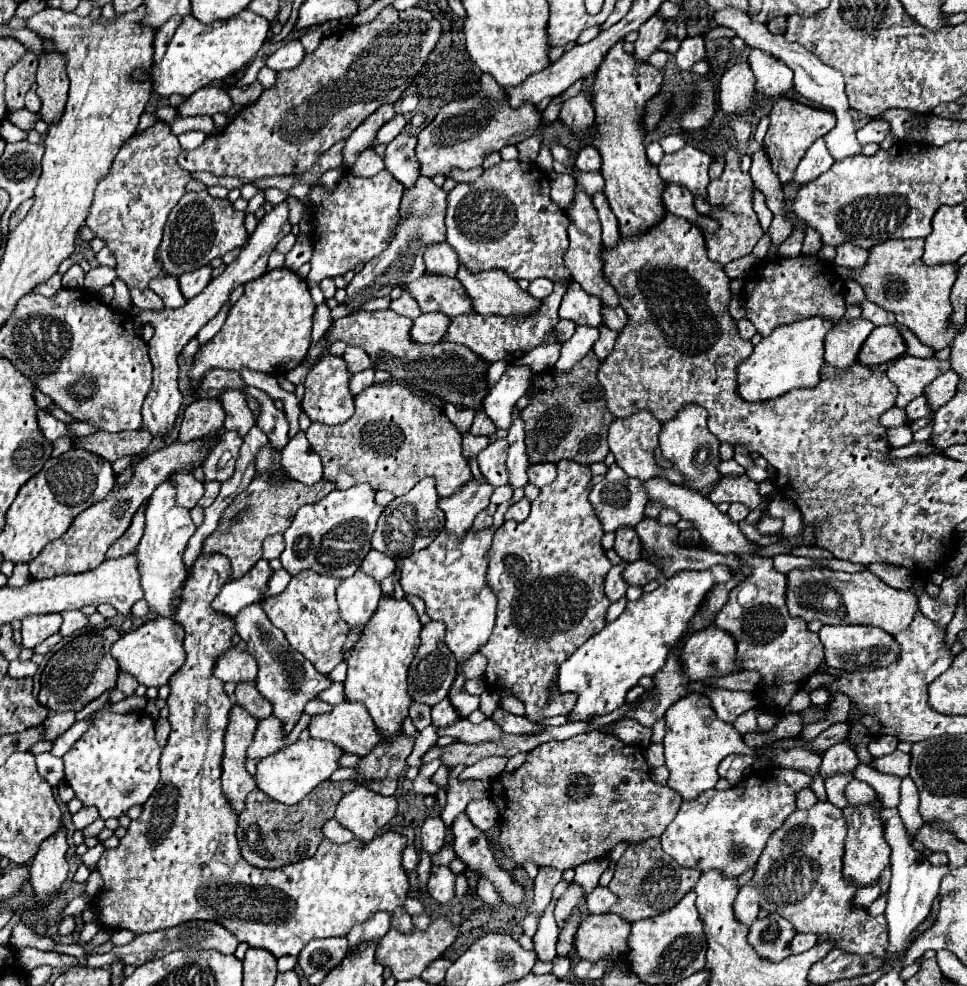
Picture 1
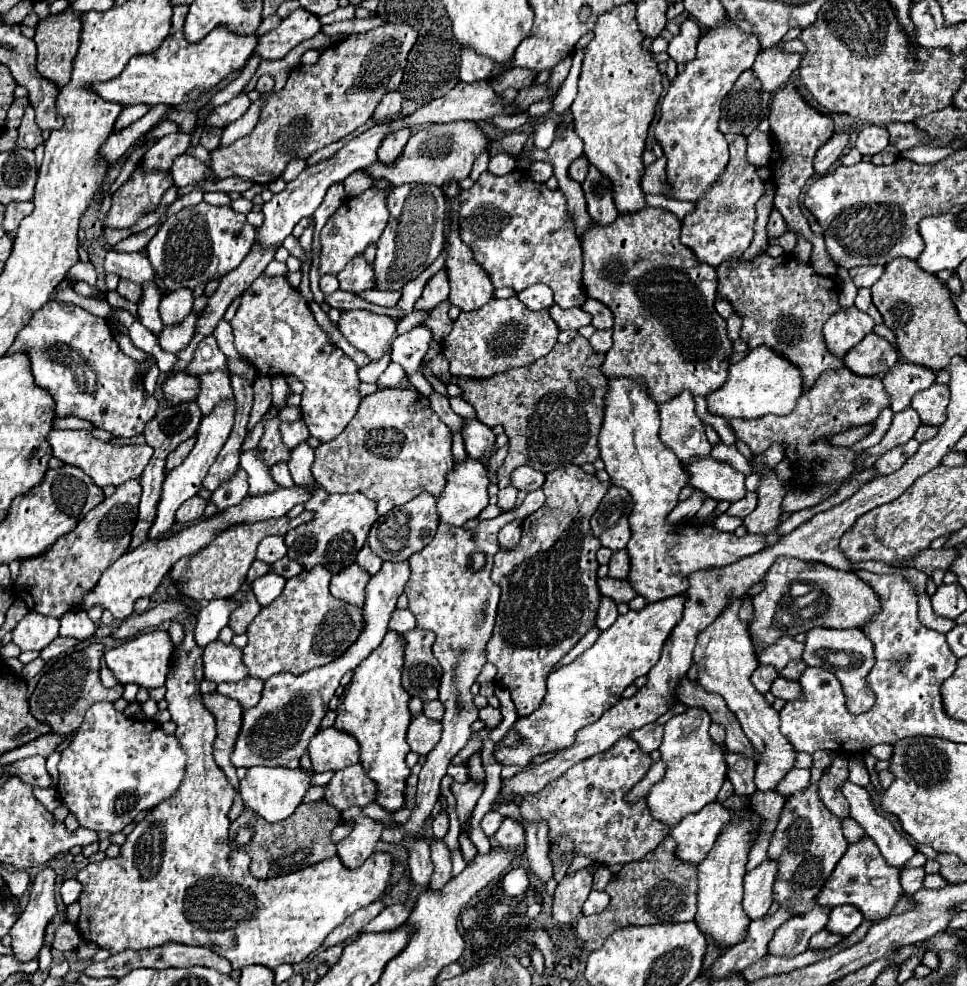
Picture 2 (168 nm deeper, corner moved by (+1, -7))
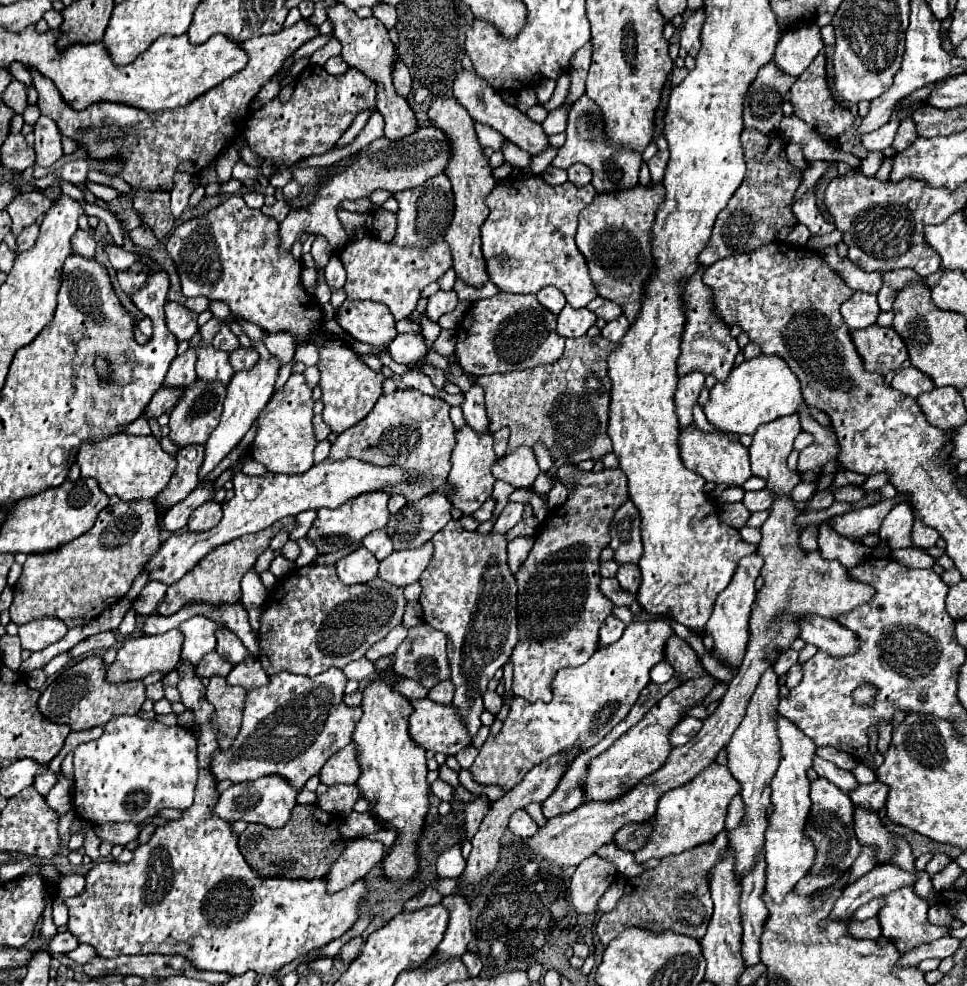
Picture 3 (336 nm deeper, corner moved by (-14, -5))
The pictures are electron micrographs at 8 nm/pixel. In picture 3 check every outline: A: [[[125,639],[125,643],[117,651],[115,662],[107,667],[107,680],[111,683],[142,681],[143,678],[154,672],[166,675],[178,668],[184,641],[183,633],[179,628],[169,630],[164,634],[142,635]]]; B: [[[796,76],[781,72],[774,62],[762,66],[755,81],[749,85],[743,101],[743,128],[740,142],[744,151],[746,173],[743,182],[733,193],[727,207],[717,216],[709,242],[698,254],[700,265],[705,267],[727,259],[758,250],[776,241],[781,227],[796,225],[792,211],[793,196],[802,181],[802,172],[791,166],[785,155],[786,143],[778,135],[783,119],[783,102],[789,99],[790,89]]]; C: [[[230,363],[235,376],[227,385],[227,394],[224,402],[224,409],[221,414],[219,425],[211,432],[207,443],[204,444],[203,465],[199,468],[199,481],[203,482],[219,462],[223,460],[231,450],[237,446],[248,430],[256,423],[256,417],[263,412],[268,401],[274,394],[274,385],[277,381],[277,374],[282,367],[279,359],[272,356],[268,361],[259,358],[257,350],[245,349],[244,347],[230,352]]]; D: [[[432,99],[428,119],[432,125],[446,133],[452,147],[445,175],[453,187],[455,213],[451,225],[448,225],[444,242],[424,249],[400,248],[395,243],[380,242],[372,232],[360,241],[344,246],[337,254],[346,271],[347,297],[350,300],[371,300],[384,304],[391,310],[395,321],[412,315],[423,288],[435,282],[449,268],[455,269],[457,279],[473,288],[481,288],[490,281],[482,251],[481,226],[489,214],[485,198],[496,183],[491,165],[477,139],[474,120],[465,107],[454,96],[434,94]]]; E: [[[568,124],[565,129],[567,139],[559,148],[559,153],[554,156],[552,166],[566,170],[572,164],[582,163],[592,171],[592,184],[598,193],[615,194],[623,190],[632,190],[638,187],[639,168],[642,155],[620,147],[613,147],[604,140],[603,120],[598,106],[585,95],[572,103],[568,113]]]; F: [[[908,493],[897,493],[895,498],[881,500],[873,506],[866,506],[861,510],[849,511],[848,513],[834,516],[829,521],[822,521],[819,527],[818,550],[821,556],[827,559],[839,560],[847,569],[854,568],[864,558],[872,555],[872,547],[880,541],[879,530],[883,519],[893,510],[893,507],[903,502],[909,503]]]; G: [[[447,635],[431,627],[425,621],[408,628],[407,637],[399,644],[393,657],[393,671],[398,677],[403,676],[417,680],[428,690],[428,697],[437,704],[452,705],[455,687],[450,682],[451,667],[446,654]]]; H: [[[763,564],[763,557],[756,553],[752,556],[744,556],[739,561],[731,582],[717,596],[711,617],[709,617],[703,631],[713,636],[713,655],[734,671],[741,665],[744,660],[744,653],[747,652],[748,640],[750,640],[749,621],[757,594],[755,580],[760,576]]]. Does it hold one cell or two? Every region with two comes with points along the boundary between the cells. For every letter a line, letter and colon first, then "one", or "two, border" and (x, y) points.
A: one
B: two, border (744, 129), (757, 129), (763, 133), (776, 134)
C: two, border (259, 358), (250, 369), (235, 371)
D: two, border (444, 242), (449, 247), (452, 267)
E: one
F: two, border (828, 521), (838, 533), (860, 540), (871, 547)
G: two, border (449, 680), (441, 680), (428, 691)
H: one

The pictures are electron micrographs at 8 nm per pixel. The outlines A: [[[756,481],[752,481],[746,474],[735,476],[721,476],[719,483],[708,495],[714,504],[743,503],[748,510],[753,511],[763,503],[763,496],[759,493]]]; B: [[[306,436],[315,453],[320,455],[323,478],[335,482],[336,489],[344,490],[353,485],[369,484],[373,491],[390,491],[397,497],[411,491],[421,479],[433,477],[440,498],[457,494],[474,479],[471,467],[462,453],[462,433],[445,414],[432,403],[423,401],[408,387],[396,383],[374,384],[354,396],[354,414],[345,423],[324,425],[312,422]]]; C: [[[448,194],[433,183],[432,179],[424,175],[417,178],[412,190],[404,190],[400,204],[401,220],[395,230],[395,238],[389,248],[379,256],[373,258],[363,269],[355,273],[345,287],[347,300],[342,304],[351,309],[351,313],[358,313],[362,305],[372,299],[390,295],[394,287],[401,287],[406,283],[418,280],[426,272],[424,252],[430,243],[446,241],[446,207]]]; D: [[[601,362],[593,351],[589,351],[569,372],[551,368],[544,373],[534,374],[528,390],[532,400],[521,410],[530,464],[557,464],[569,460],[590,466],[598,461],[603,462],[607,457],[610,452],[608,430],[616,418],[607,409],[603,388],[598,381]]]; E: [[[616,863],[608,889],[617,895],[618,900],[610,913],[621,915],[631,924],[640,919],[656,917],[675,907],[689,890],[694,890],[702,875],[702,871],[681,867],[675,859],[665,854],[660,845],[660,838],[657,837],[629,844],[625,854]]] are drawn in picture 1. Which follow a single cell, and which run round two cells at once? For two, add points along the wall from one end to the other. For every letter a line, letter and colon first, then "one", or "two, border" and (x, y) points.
A: one
B: one
C: one
D: one
E: one

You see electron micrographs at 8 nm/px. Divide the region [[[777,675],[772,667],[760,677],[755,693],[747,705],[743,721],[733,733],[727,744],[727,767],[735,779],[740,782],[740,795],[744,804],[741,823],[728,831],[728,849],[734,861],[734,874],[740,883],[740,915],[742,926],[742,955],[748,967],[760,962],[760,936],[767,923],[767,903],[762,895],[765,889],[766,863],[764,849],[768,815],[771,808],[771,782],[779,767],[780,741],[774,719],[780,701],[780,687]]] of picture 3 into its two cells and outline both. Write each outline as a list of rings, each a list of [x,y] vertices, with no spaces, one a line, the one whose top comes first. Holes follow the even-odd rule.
[[[772,667],[760,677],[755,693],[747,705],[743,721],[733,733],[727,744],[727,767],[735,779],[740,782],[740,795],[744,804],[744,815],[741,823],[728,831],[728,849],[734,861],[736,881],[742,881],[747,873],[758,863],[764,853],[768,815],[771,808],[771,782],[779,767],[780,741],[774,719],[780,701],[780,687],[777,675]]]
[[[760,856],[755,868],[740,881],[740,915],[742,926],[742,955],[748,967],[760,962],[760,936],[767,923],[767,903],[762,895],[765,889],[766,863]]]

